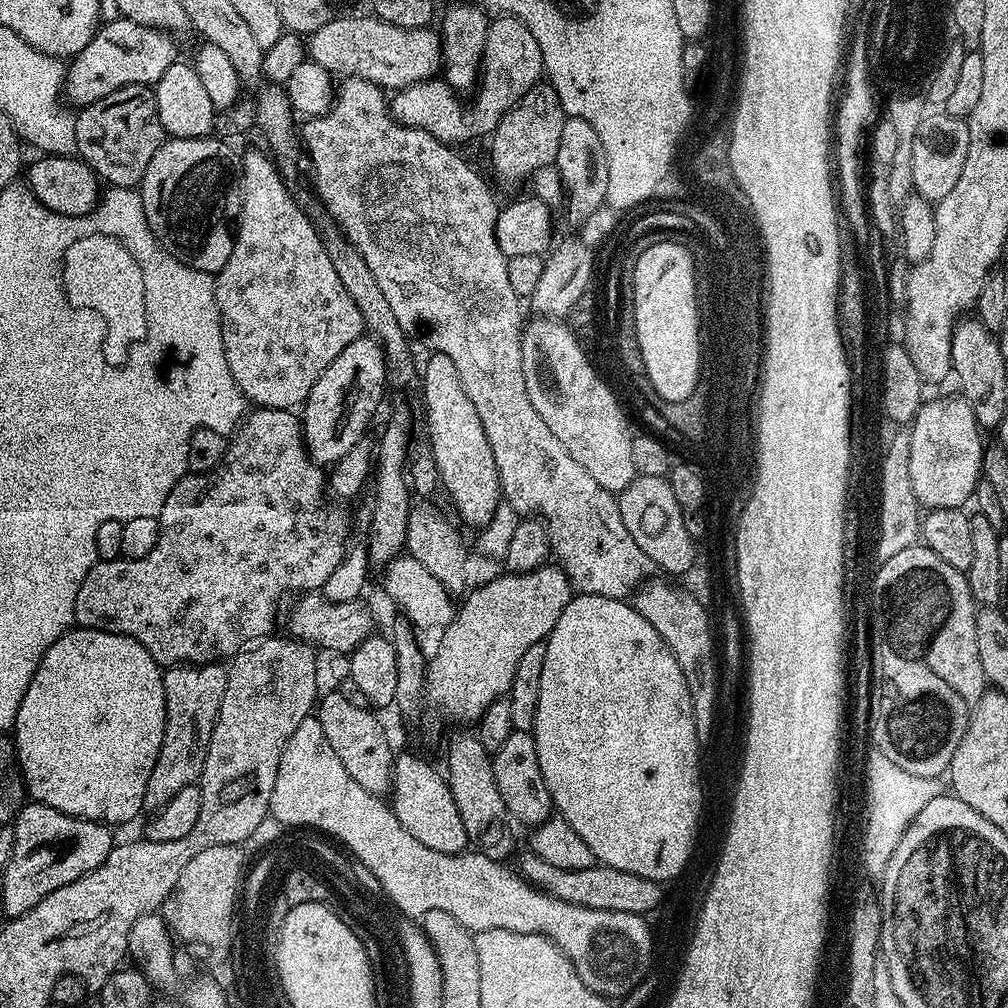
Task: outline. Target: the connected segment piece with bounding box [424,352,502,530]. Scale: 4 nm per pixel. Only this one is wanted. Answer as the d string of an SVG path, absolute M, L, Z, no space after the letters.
M432 352L429 357L424 364L424 412L428 415L428 438L432 446L430 455L436 463L439 481L443 488L445 486L448 490L461 518L466 523L473 524L473 529L479 530L488 525L490 518L494 518L494 510L498 510L502 502L500 475L494 462L494 450L490 450L486 430L482 430L482 418L478 418L478 410L474 410L474 402L470 402L462 386L462 378L458 378L454 361L441 352Z

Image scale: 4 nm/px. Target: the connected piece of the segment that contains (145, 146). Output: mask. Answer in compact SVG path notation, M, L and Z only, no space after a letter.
M147 84L122 86L98 102L85 104L76 117L75 151L94 169L105 185L136 188L150 166L150 158L164 145L166 133L158 118L155 91Z

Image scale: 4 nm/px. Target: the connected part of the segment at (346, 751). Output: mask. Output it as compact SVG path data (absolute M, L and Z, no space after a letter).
M339 690L323 693L315 705L314 715L326 734L326 742L330 742L350 778L354 778L362 790L370 790L370 794L383 797L392 787L394 751L383 722L376 717L379 715L371 707L357 707L349 703Z

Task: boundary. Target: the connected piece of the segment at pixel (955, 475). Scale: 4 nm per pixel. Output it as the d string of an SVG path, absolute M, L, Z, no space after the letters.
M953 394L921 403L908 434L910 477L921 507L961 509L963 503L975 495L982 476L985 450L980 435L982 430L974 412L963 397Z

